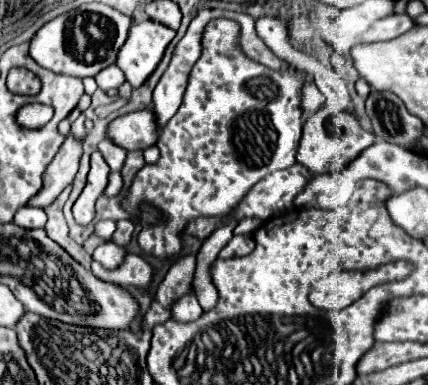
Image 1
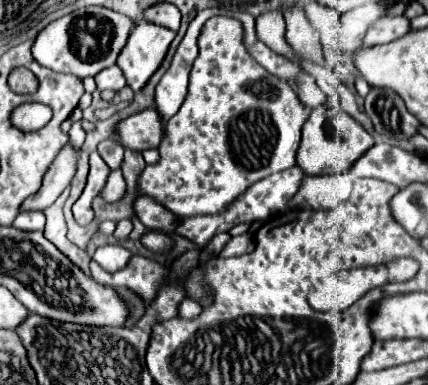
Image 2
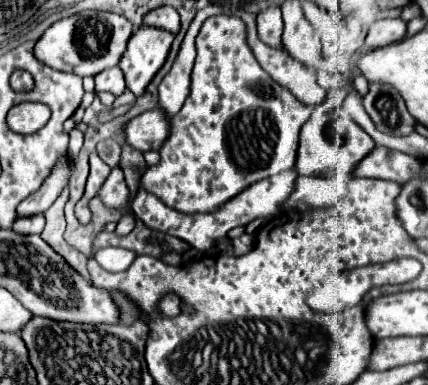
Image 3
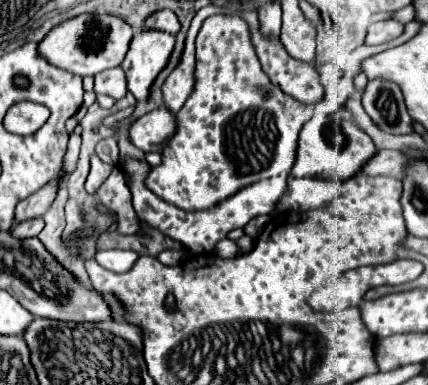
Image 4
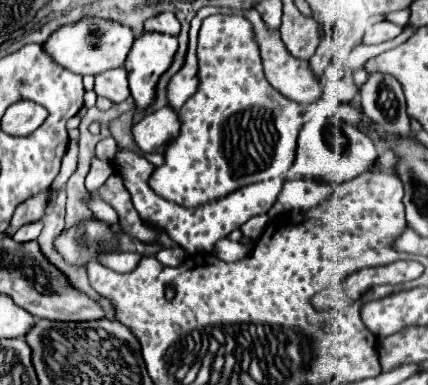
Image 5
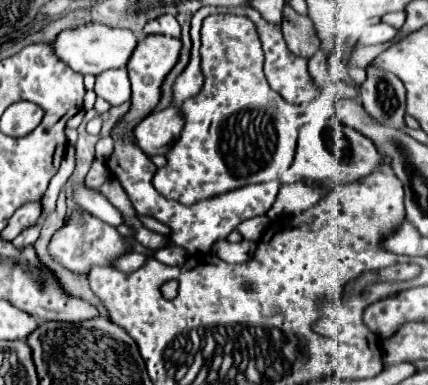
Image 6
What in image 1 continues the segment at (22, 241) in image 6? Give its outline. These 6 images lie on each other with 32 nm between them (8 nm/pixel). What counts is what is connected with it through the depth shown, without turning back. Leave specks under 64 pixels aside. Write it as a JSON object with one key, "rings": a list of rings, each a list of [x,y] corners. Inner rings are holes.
{"rings":[[[22,206],[18,208],[14,222],[22,228],[44,228],[46,224],[46,212],[44,208],[36,208],[36,206]]]}

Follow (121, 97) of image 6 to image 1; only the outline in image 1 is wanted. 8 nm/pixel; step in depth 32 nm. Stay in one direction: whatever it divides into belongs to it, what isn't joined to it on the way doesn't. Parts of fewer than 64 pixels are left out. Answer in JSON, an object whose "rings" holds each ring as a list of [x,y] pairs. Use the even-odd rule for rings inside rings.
{"rings":[[[116,64],[100,70],[100,74],[96,76],[96,84],[98,84],[98,88],[102,88],[102,90],[120,88],[122,82],[124,82],[124,74],[122,74],[122,70],[120,70]]]}

